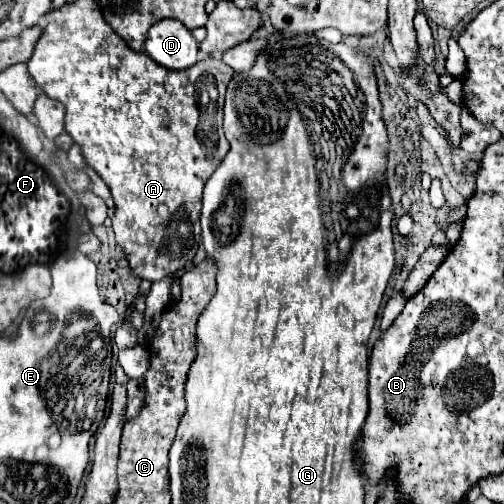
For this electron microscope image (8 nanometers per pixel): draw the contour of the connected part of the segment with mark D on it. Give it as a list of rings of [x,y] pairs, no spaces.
[[[160,20],[148,30],[146,54],[168,70],[186,70],[198,62],[198,42],[180,20]]]

